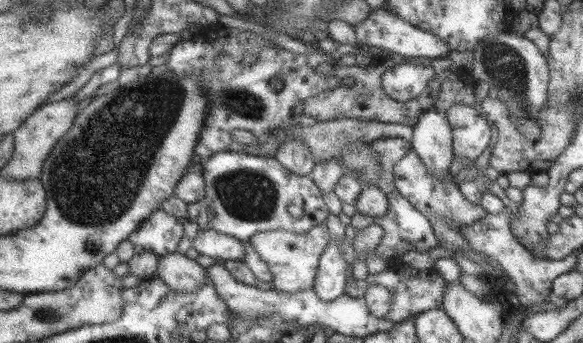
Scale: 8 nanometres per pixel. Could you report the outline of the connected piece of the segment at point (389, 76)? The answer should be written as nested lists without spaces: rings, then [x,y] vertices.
[[[405,61],[400,65],[388,67],[382,75],[383,90],[396,101],[406,102],[418,97],[426,85],[432,81],[435,71],[430,65],[424,66],[421,61]]]

